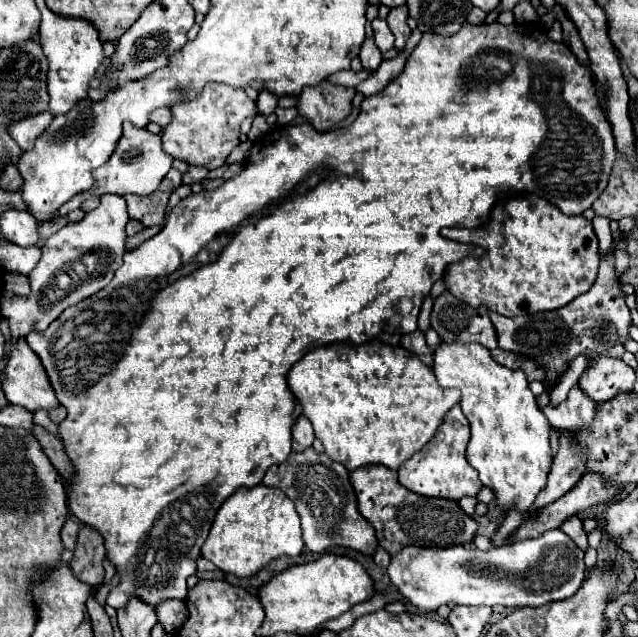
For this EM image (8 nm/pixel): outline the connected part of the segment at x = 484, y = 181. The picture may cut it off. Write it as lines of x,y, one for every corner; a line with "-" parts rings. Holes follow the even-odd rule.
465,23
461,27
459,33
451,35
451,37
443,37
443,35
435,35
435,33
425,33
419,41
419,45
413,49
413,53
409,55
407,63
405,63
405,69
379,93
375,93
373,97
367,97
363,99
361,103
361,113
359,117
355,119
353,125
345,127
345,129
337,129
337,131
327,131
327,133
317,133
313,131
313,127
309,123
303,123
303,125
287,125
287,127
279,127
279,129
273,129
267,133
267,137
263,135
261,139
257,139
253,143
253,149
251,149
251,157
247,159
247,165
245,169
235,175
233,179
225,181
221,187
213,189
213,191
201,191
201,193
191,193
189,197
181,199
179,205
167,215
167,223
165,227
151,239
147,239
145,243
141,243
139,247
135,247
133,251
127,251
123,255
123,263
121,267
117,269
113,281
101,289
99,293
95,293
93,297
69,307
65,313
61,313
61,317
51,323
47,327
47,331
43,333
29,333
27,337
27,343
29,347
39,355
45,371
47,371
47,377
49,377
49,383
59,399
59,403
67,409
67,417
65,421
61,421
57,427
59,431
59,437
63,441
63,447
65,447
65,453
73,465
73,477
69,479
67,483
67,505
69,505
69,511
83,523
83,525
89,525
93,527
105,541
105,555
107,559
113,563
115,571
119,573
119,585
113,587
109,591
109,597
107,597
107,603
115,609
121,609
127,605
127,601
131,597
137,597
141,599
143,603
151,605
151,607
157,607
161,601
167,601
167,599
185,599
187,597
187,579
197,571
197,559
201,557
201,547
209,535
209,529
211,529
211,523
213,523
213,517
217,513
217,509
221,507
221,503
233,495
237,489
245,487
245,489
251,489
255,485
261,483
265,471
269,465
275,465
275,463
281,463
285,461
285,457
289,457
291,453
291,427
295,423
295,419
299,417
301,411
295,411
295,397
293,393
289,391
287,387
287,371
305,355
309,353
311,349
315,347
323,347
323,345
329,345
329,343
367,343
371,341
375,335
379,335
381,331
387,331
387,333
413,333
417,329
417,315
419,315
419,309
421,309
421,303
423,303
423,297
431,291
433,283
443,277
445,273
445,267
449,263
455,263
459,261
461,257
473,253
473,255
481,255
479,249
473,249
469,245
461,245
461,243
455,243
455,241
449,241
445,237
439,235
439,231
443,227
459,227
459,229
475,229
479,225
483,225
487,221
487,215
489,215
489,209
493,207
495,203
495,197
499,193
505,193
505,191
535,191
537,193
551,193
551,203
555,203
561,211
569,213
569,215
581,215
585,209
589,209
593,205
593,201
607,189
607,181
609,181
609,173
613,169
613,161
615,161
615,143
613,143
613,133
611,133
611,125
609,121
603,117
601,113
601,107
599,107
599,101
597,101
597,95
595,95
595,85
591,81
591,73
587,73
587,67
579,65
577,59
573,57
573,53
563,45
563,43
553,43
545,31
533,27
533,25
519,25
519,23
513,23
513,25
501,25
501,23
493,23
493,25
469,25
-
497,41
501,41
501,53
505,53
505,57
509,57
509,77
505,77
505,81
501,81
501,85
479,85
475,81
469,81
467,77
463,77
463,73
469,71
469,49
497,49
-
401,297
411,297
415,307
409,315
399,315
395,309
397,309
397,303

